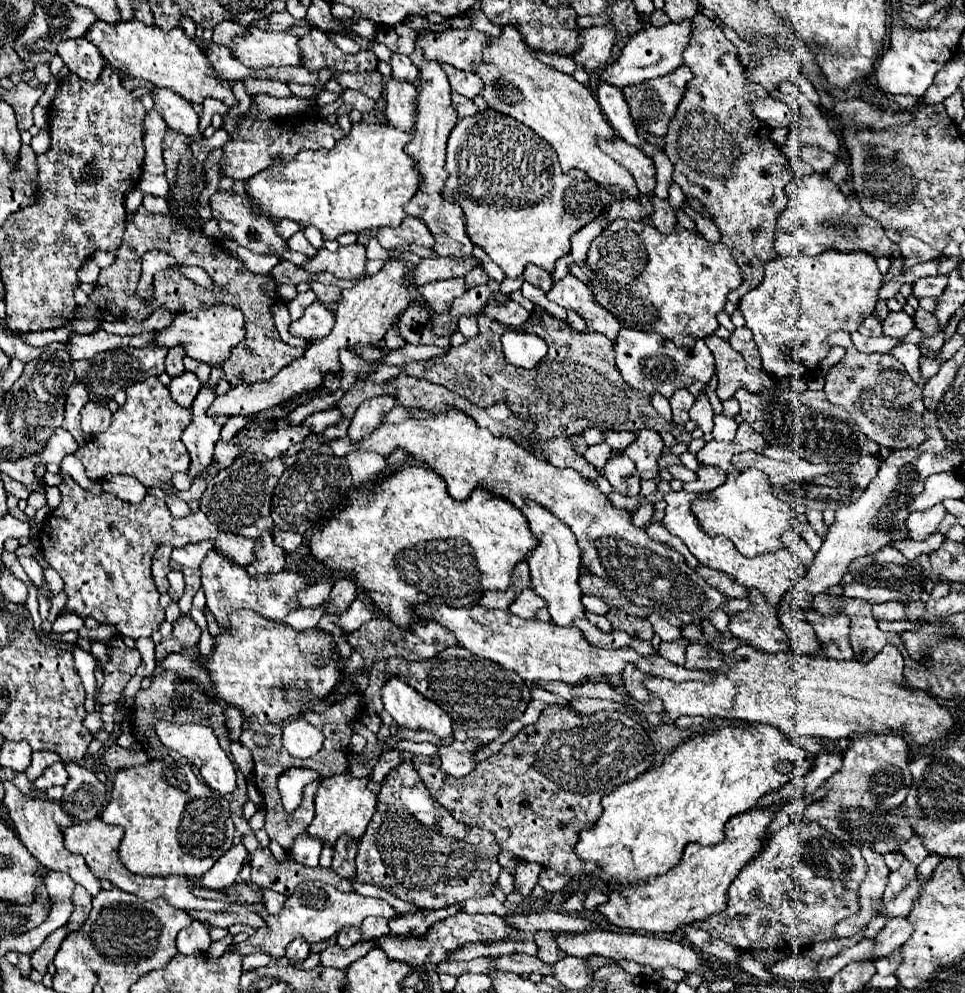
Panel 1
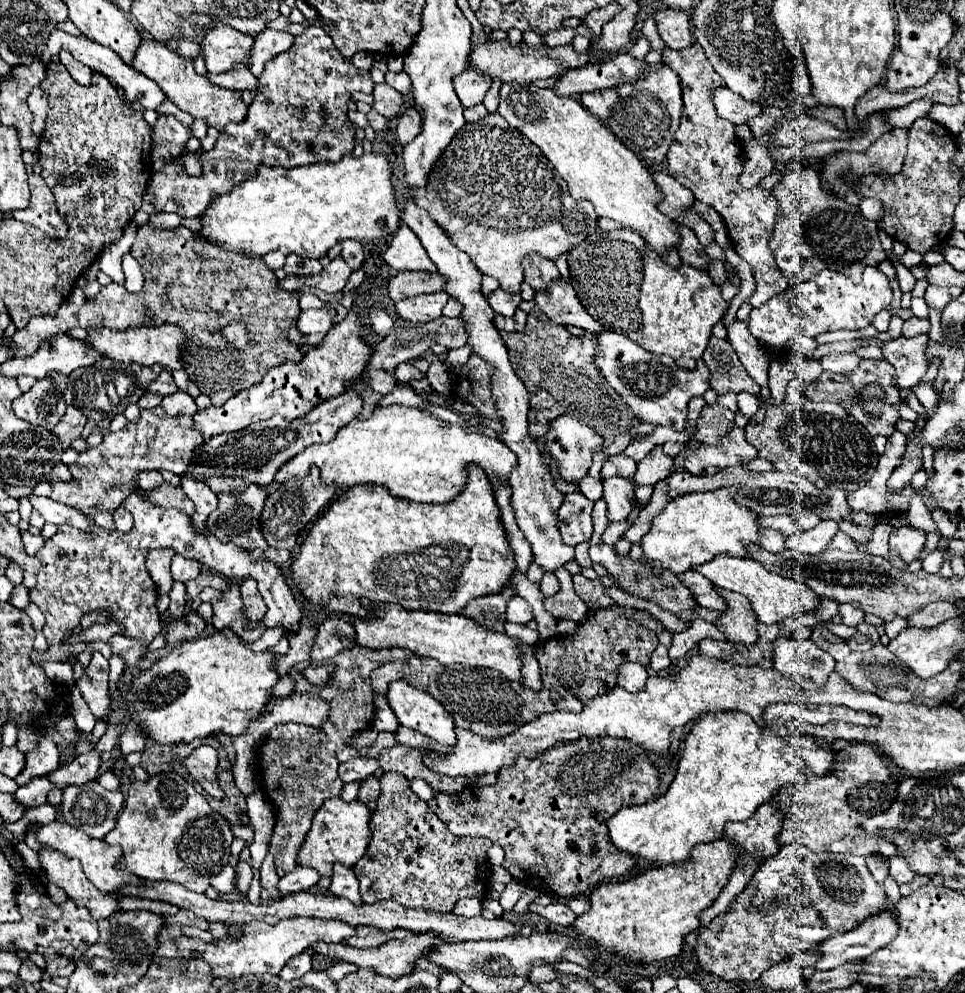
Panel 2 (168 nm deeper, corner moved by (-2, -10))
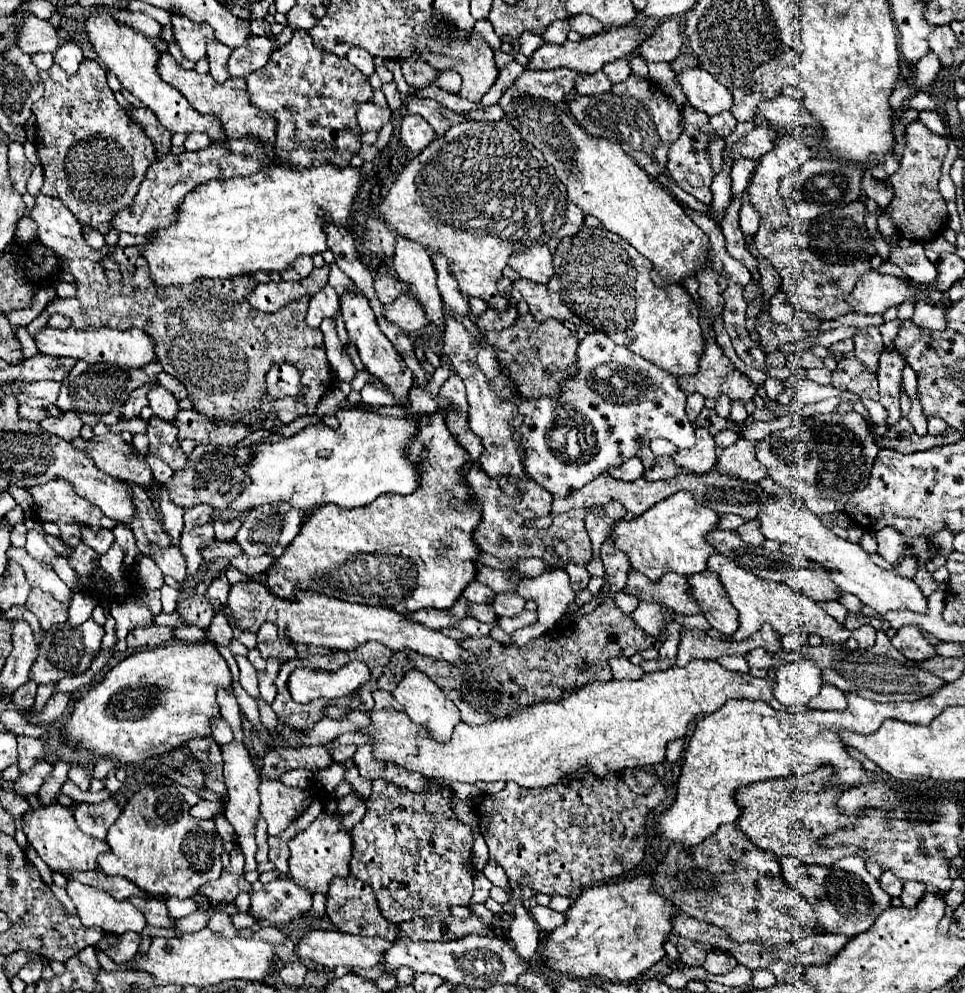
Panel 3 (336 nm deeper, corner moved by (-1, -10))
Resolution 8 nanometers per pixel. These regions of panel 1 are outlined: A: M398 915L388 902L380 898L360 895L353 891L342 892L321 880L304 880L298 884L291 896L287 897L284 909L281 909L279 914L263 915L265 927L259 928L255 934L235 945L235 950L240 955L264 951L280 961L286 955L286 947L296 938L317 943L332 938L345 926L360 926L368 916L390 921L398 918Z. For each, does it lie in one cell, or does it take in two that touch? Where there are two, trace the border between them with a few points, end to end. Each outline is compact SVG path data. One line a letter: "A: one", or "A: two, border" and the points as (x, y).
A: one

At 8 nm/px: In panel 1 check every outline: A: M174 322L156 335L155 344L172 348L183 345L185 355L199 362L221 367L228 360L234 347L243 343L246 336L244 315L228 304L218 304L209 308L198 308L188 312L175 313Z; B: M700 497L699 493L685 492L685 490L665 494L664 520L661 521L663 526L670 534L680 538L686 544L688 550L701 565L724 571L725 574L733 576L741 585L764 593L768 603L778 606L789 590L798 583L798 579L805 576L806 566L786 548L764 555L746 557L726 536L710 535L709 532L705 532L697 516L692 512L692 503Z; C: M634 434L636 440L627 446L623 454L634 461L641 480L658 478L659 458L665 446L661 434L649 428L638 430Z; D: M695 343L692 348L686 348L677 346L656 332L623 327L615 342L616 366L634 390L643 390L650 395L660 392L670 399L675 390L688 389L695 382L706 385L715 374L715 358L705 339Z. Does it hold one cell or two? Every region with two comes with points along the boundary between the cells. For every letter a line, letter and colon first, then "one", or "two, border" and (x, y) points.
A: one
B: one
C: one
D: one

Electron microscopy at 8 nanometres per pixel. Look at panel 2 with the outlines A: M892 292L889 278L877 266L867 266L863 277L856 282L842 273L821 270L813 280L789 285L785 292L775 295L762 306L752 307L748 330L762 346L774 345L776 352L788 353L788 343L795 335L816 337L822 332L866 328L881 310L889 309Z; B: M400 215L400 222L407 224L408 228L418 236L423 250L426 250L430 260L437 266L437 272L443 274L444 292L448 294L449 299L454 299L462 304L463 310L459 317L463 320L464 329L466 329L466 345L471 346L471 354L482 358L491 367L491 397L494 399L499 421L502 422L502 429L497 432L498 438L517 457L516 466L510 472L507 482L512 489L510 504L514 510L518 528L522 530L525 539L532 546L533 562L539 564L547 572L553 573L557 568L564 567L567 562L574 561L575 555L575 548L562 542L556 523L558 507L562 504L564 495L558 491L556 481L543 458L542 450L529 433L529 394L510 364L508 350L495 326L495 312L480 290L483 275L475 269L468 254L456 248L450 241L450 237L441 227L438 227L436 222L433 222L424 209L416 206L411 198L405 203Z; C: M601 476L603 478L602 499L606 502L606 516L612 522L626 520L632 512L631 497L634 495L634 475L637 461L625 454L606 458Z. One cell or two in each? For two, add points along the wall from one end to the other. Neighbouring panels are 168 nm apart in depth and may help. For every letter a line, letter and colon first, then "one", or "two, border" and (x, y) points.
A: one
B: one
C: two, border (603, 480), (613, 476), (627, 477), (632, 480)

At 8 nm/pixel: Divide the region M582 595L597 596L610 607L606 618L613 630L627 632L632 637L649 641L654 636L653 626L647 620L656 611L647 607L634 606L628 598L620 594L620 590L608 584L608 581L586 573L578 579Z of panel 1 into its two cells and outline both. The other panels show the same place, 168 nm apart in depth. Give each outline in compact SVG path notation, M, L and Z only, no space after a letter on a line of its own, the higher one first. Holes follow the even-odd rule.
M592 573L581 575L578 579L578 586L582 595L597 596L601 600L604 600L609 607L619 608L623 612L626 612L626 614L647 619L650 614L656 612L647 607L634 606L632 602L628 601L628 598L620 594L620 590L617 590L616 587L608 584L608 581Z
M610 607L606 618L612 624L613 630L627 632L632 637L649 641L655 635L650 621L639 616L626 614L619 608Z

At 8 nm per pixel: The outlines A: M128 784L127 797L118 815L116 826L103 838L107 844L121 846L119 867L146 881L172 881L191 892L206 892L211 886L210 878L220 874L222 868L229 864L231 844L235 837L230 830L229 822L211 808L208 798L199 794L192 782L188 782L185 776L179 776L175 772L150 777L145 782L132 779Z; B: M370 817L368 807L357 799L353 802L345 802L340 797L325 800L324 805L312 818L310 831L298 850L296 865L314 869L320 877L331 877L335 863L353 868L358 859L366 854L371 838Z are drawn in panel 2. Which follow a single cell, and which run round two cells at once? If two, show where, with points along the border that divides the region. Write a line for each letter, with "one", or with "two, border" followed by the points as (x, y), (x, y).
A: one
B: one

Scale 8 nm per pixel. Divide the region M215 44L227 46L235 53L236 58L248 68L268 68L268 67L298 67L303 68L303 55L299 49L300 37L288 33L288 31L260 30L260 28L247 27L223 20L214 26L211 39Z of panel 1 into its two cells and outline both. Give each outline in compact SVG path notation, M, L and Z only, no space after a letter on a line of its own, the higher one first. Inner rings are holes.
M223 20L214 26L211 41L221 46L231 48L235 44L235 39L249 34L251 27L237 24L232 20Z
M251 27L249 34L236 38L230 49L248 68L303 68L299 42L300 37L288 31L272 32Z

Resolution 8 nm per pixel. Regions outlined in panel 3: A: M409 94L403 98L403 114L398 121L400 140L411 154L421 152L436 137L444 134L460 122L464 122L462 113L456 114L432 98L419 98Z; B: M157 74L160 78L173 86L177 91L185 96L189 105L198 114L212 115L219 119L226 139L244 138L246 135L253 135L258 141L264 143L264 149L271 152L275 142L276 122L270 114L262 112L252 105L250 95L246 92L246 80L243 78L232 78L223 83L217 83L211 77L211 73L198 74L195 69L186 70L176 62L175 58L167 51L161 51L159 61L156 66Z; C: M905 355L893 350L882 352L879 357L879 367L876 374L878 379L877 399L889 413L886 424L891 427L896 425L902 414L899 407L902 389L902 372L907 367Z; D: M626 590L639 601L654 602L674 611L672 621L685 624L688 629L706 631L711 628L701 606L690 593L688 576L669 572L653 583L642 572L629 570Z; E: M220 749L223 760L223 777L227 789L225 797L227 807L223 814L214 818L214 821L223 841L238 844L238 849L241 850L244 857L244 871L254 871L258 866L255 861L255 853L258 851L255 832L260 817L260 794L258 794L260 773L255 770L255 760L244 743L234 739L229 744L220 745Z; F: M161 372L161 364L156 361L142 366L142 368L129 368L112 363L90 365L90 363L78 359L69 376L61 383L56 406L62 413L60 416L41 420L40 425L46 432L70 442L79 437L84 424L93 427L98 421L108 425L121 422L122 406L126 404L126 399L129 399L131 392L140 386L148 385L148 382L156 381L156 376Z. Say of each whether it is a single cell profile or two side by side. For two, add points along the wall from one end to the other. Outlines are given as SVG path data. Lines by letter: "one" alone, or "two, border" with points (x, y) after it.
A: two, border (407, 115), (413, 113), (420, 115), (431, 126), (436, 136)
B: one
C: one
D: two, border (674, 613), (688, 614), (701, 613)
E: two, border (223, 814), (237, 836), (236, 842)
F: two, border (62, 411), (71, 409), (84, 423)

